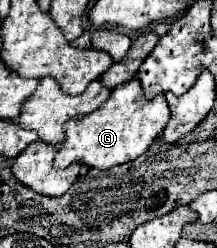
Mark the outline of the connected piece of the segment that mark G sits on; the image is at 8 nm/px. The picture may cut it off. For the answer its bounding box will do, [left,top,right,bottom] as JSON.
[54,77,170,169]

